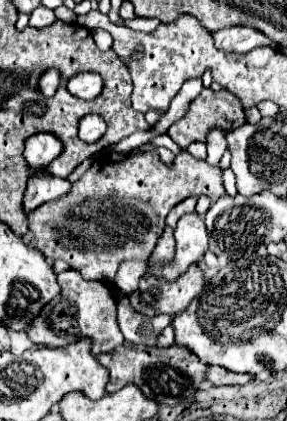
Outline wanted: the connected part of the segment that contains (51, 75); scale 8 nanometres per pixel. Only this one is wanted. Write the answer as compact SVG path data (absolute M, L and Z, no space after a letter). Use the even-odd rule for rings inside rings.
M50 69L50 71L46 71L46 73L42 75L42 79L40 79L40 91L42 91L46 97L50 97L50 95L56 93L58 83L60 83L60 75L58 75L54 69ZM42 83L44 83L48 89L42 89Z

